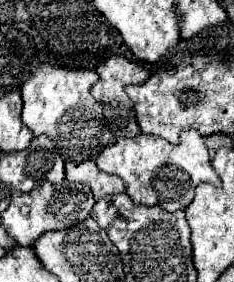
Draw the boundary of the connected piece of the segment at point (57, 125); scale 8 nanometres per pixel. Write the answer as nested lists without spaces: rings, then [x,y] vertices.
[[[40,64],[40,68],[36,68],[22,86],[22,122],[36,136],[44,132],[56,142],[60,154],[66,158],[66,180],[88,182],[96,200],[124,192],[124,182],[118,176],[100,172],[96,166],[98,152],[116,140],[112,130],[106,126],[102,106],[90,94],[90,88],[98,78],[98,72],[92,68],[64,68],[60,64]]]

